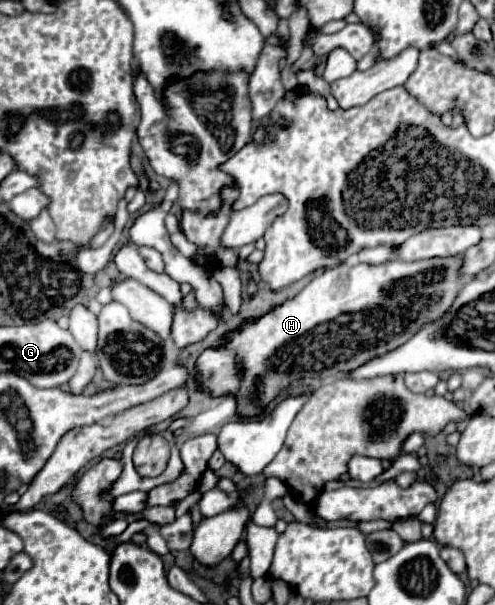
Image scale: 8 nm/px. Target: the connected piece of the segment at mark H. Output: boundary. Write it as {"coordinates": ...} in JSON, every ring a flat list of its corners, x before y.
{"coordinates":[[451,256,451,258,429,258,429,260,419,260,419,262,403,262,403,260,389,260,383,264,357,264,357,266,347,266,347,264,339,264,335,268,325,270,323,274,315,276,295,298,285,300,283,304,273,306,269,312,265,312,259,318,251,318,245,320,241,328,231,330,223,336,223,344,217,346,209,346,203,350,203,354,197,358,197,386,201,392,209,392,213,398,215,396,235,396,237,398,237,416,241,418,257,418,265,412,267,404,273,402,287,384,297,384,303,378,327,378,333,376,337,372,351,372,363,364,367,364,373,358,379,358,399,346,403,346,413,334,417,334,425,324,435,322,439,318,445,316,445,312,451,308,453,300,457,298,457,294,461,292,461,276,459,276,459,268,463,266,463,258,461,256]]}

